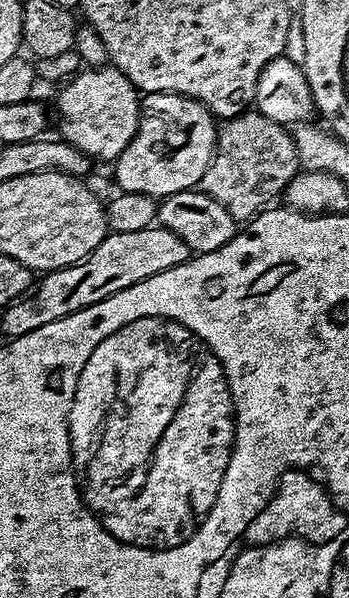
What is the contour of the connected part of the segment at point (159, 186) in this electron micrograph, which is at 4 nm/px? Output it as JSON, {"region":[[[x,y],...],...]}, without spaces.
{"region":[[[143,94],[141,98],[141,113],[139,116],[139,127],[131,143],[125,148],[125,152],[121,152],[119,158],[114,159],[115,166],[115,182],[119,185],[118,189],[122,193],[137,192],[138,194],[147,194],[156,200],[168,198],[171,194],[176,194],[182,190],[193,190],[199,185],[199,181],[205,176],[205,172],[209,168],[209,164],[215,159],[215,147],[219,141],[219,131],[217,129],[216,119],[210,110],[199,101],[198,98],[186,98],[183,94]]]}

